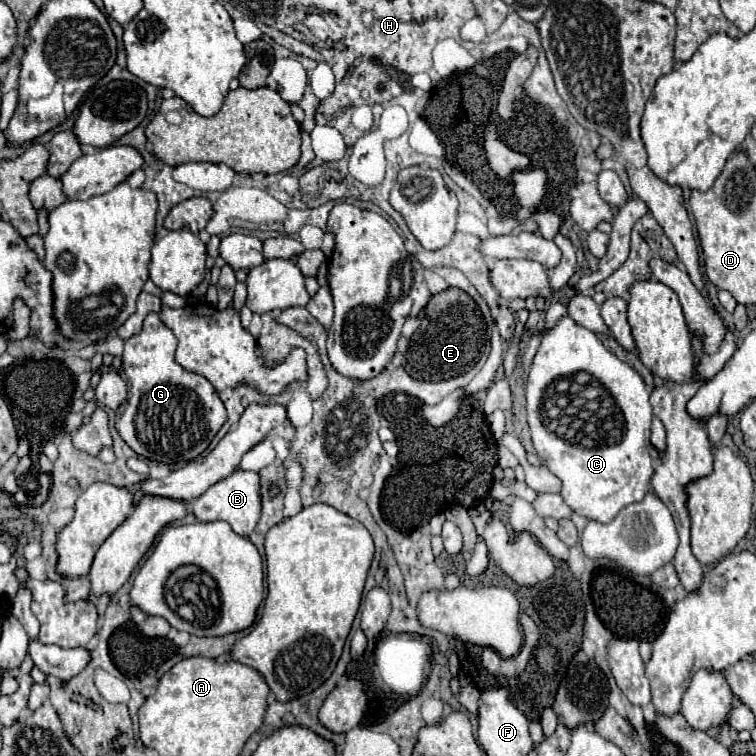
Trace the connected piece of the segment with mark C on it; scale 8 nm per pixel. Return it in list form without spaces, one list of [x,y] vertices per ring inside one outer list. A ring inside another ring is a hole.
[[[564,315],[552,329],[544,333],[526,383],[528,425],[538,457],[562,481],[560,495],[574,513],[600,523],[610,523],[622,507],[644,499],[654,471],[654,463],[648,453],[652,421],[648,397],[650,395],[642,377],[628,363],[610,353],[596,333],[578,325],[572,317]],[[578,371],[588,371],[594,375],[610,391],[616,407],[586,409],[590,413],[586,415],[588,419],[562,417],[558,427],[546,427],[540,415],[546,387]]]

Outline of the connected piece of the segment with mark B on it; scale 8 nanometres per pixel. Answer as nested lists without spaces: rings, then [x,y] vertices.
[[[242,469],[234,471],[226,479],[218,481],[204,495],[200,495],[196,501],[192,501],[192,513],[196,515],[198,521],[226,521],[242,537],[248,537],[254,531],[254,527],[260,519],[260,511],[262,511],[260,477],[254,471],[242,471]]]

